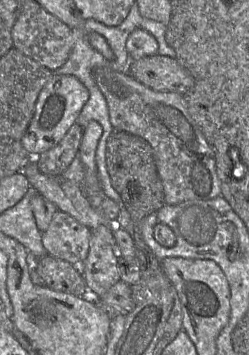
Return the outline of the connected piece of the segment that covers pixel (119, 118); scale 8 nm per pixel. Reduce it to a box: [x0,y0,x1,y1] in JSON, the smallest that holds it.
[93,67,221,205]

